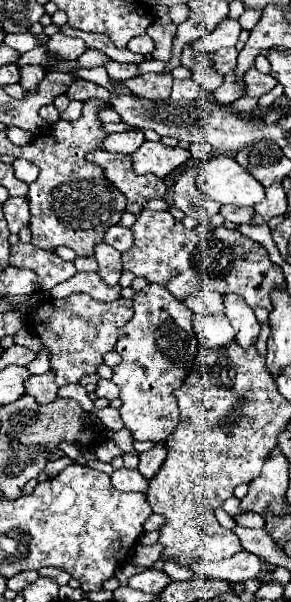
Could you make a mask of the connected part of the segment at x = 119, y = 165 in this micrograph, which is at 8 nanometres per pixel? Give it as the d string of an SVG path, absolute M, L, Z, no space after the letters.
M95 150L87 154L87 162L93 162L103 168L105 176L125 194L127 212L139 216L143 206L153 198L165 198L167 186L165 180L153 174L137 176L131 168L131 158L125 154L111 154L103 150Z

